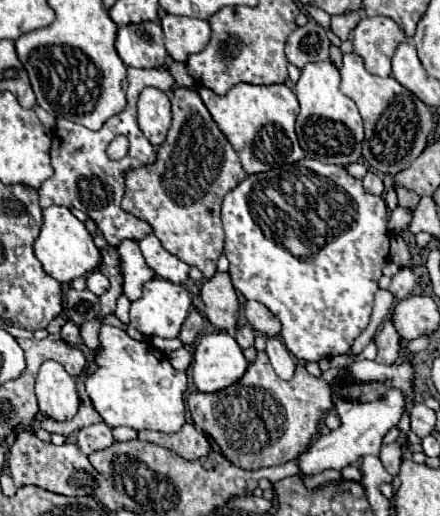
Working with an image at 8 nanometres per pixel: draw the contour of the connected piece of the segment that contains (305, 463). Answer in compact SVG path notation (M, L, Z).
M390 386L386 390L386 394L374 402L362 404L362 402L344 400L344 402L336 404L336 412L338 412L342 424L336 430L332 430L330 434L320 436L310 446L310 450L306 450L298 456L302 474L312 476L312 474L318 474L318 472L324 472L328 469L342 470L344 466L355 463L360 456L366 456L366 454L378 456L382 438L386 436L388 430L392 430L400 422L404 408L406 408L406 394L394 386Z

